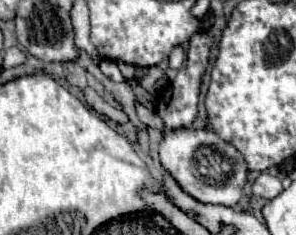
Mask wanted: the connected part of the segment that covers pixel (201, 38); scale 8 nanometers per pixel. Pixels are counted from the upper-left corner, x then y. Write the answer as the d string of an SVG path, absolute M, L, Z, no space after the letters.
M196 32L190 38L190 46L188 46L190 58L186 60L186 70L178 70L178 76L170 83L170 87L163 91L162 97L156 104L156 112L160 114L160 118L168 128L186 128L198 118L198 94L202 86L202 76L208 66L212 44L214 44L214 38L208 32Z

